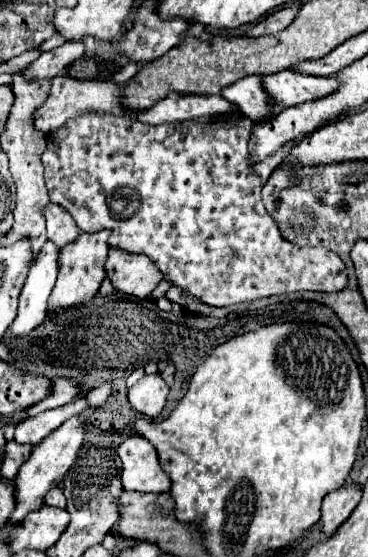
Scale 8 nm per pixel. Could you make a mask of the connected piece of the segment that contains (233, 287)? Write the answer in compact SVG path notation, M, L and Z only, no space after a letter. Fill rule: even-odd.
M222 114L222 116L210 116L210 122L176 122L176 124L160 124L160 126L150 126L140 120L132 118L114 118L114 116L80 116L74 120L68 120L60 130L52 132L48 138L48 146L42 154L42 164L44 164L44 178L46 178L46 188L50 194L50 200L64 206L70 216L76 220L82 232L96 232L102 228L112 230L110 236L110 246L122 248L128 252L142 252L146 254L164 274L166 280L170 280L174 286L180 286L182 290L190 292L196 296L200 302L210 304L210 306L230 306L238 302L252 302L256 298L266 298L272 294L286 294L286 292L296 292L296 290L320 290L320 292L340 292L348 284L348 274L344 268L344 262L326 248L298 248L286 240L282 240L276 222L268 216L262 196L260 196L260 180L252 174L250 166L250 154L248 154L248 138L254 122L248 120L244 114Z

